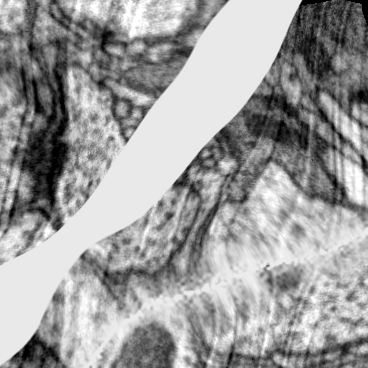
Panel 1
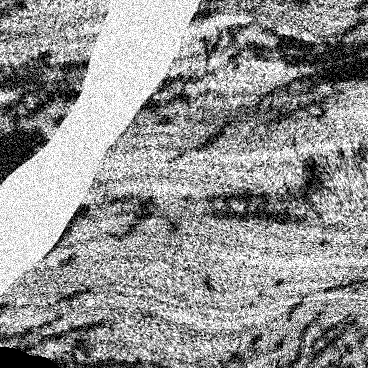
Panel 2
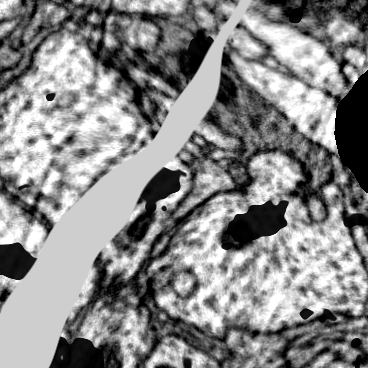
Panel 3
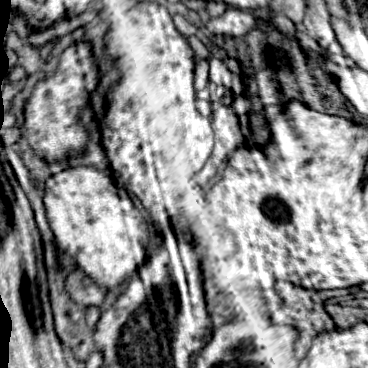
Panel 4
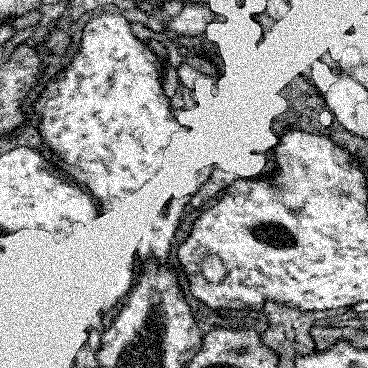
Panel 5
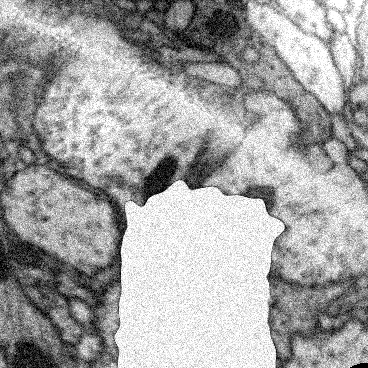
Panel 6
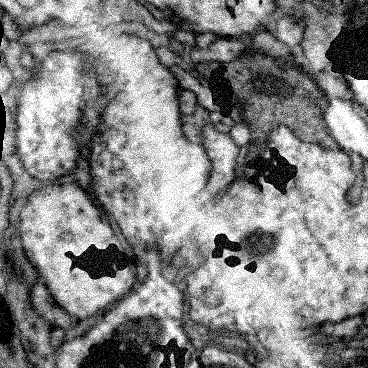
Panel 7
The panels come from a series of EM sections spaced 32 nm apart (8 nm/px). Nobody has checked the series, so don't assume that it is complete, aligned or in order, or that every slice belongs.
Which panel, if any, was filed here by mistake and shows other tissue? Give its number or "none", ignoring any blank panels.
2

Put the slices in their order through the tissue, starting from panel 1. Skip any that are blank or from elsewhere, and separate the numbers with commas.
1, 7, 4, 5, 3, 6

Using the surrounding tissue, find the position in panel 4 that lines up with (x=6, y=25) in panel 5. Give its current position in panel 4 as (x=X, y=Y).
(x=56, y=33)

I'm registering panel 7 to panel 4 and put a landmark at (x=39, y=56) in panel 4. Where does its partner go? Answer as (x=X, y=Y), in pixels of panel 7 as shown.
(x=25, y=62)

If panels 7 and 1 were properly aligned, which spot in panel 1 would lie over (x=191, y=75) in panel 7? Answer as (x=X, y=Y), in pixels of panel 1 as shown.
(x=124, y=84)

